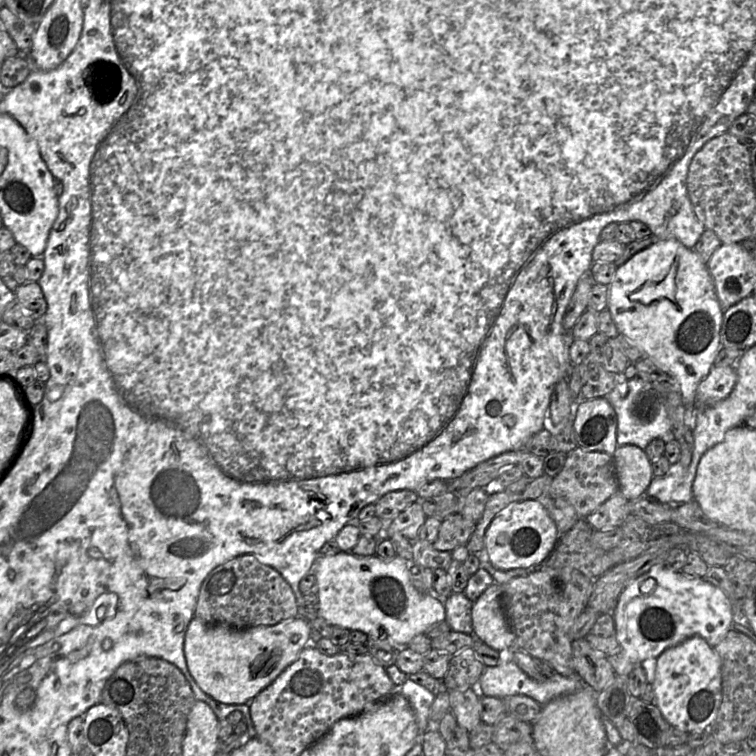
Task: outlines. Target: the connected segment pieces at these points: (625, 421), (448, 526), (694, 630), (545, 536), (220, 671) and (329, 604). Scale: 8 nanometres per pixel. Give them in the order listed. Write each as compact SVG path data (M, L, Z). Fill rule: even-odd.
M636 376L628 380L628 393L625 397L620 396L617 391L611 391L605 398L613 406L617 418L617 444L618 446L632 444L641 449L655 438L673 438L671 422L667 410L659 393L650 382Z
M459 513L449 515L442 520L438 537L432 547L451 552L456 547L467 544L475 527L476 523L465 519Z
M656 565L630 582L621 592L612 613L616 638L633 663L642 664L647 659L657 659L666 649L682 643L689 637L700 636L715 647L732 629L733 603L723 591L699 576L686 575L665 565Z
M521 500L512 503L494 517L489 525L484 547L489 562L499 570L539 567L559 541L557 526L542 500Z
M194 617L185 633L184 655L191 676L204 693L225 704L249 704L311 644L311 630L311 622L302 617L247 629L209 625Z
M339 551L332 556L317 557L313 574L318 586L318 617L333 626L362 631L368 638L407 646L416 635L446 619L443 599L420 592L411 583L409 564L397 555L384 560L376 555L356 556Z

